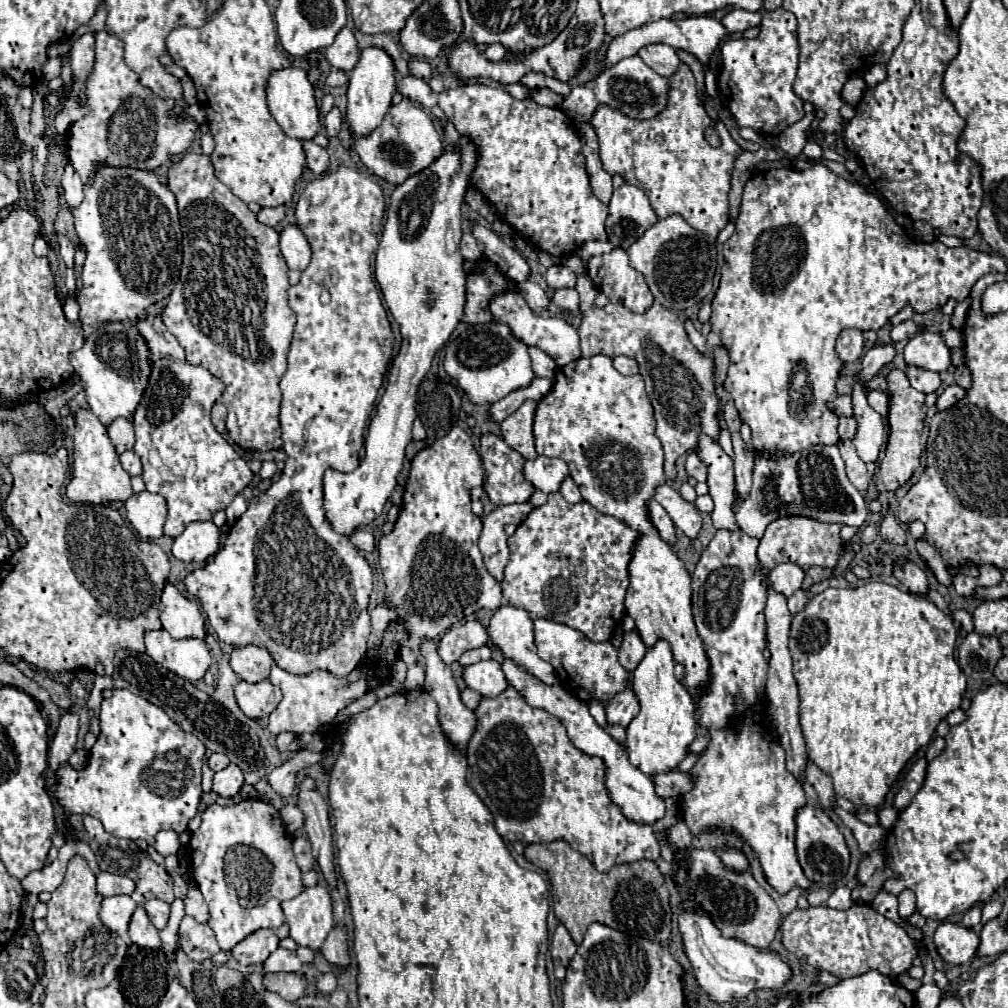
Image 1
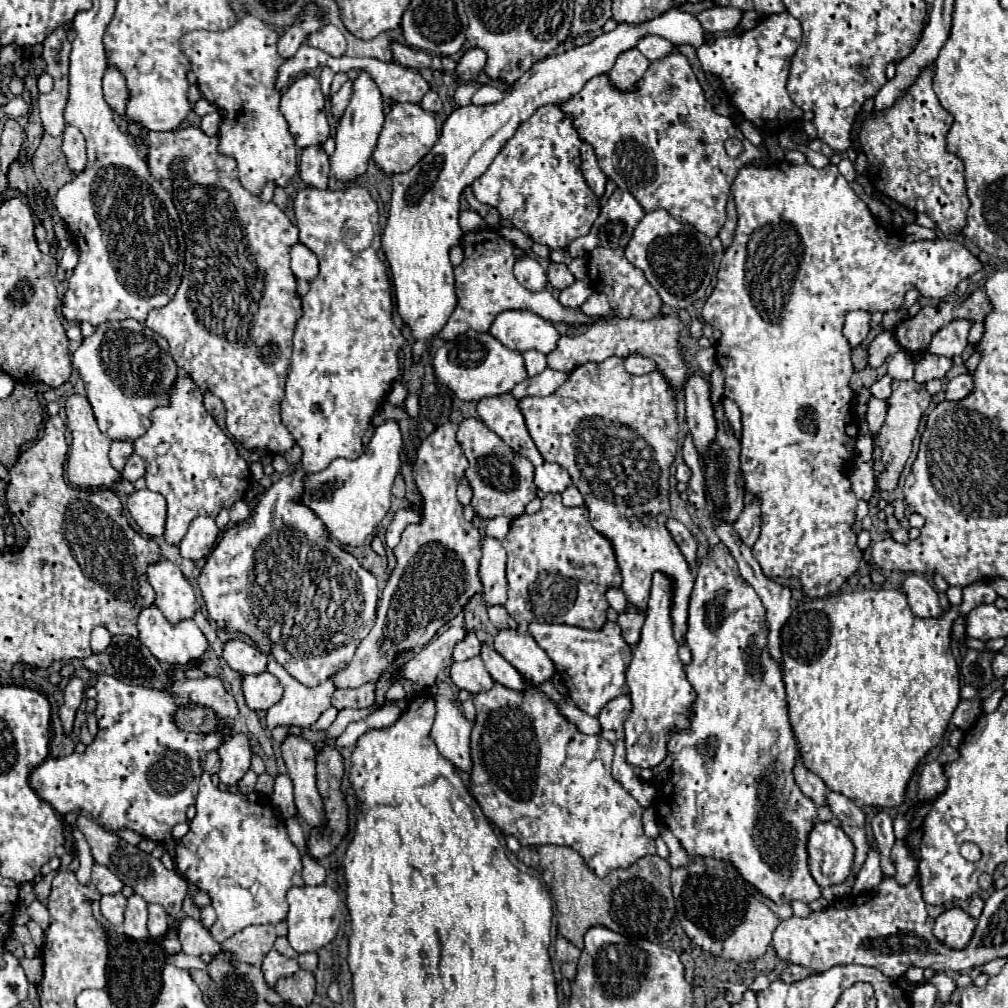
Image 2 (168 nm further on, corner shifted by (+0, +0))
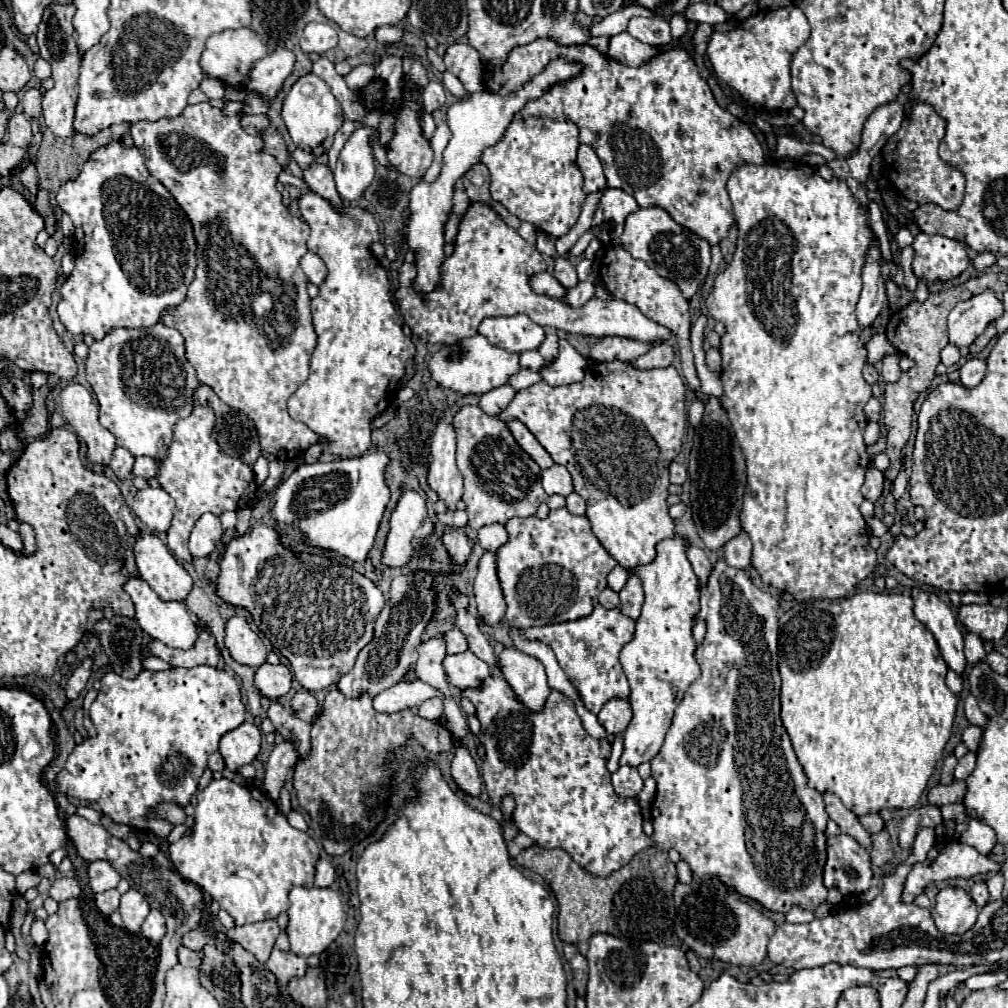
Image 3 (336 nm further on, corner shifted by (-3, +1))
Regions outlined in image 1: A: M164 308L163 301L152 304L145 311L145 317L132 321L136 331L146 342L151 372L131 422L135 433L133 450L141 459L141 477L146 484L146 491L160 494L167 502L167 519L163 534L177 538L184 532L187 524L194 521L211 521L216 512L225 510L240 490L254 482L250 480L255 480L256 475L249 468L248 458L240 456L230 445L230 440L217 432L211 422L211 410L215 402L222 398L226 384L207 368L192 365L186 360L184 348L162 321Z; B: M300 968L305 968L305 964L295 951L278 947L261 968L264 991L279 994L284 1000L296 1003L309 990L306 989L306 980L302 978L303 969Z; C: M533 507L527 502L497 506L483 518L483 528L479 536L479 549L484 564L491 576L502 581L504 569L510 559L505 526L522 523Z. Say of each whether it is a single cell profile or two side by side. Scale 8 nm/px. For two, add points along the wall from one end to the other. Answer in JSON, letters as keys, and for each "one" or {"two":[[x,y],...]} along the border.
{"A":"one","B":{"two":[[301,972],[268,971],[263,974]]},"C":"one"}

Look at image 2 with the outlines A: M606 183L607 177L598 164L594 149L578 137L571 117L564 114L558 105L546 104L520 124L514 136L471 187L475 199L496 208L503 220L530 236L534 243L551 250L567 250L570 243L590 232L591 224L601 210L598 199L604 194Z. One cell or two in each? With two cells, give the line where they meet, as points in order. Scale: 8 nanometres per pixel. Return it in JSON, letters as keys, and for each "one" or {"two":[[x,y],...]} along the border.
{"A":{"two":[[583,142],[579,148],[580,171],[589,188],[598,197]]}}

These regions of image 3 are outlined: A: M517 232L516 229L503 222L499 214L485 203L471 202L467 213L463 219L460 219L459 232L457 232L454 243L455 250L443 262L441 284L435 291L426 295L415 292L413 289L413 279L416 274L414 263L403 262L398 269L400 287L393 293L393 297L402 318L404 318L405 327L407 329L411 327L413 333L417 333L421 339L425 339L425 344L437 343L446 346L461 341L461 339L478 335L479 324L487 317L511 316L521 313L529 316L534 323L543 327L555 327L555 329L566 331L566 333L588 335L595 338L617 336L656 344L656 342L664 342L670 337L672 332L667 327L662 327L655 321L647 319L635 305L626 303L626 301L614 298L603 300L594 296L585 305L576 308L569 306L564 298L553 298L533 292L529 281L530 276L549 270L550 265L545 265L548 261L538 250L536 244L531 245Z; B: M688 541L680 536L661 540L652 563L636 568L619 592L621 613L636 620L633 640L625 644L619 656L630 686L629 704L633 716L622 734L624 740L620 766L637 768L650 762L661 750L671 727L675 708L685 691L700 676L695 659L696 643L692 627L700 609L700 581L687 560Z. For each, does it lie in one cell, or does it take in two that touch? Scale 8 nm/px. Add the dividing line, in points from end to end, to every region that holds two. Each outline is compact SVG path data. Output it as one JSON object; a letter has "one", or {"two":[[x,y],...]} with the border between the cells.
{"A":"one","B":{"two":[[636,573],[640,580],[641,589],[644,592],[640,614],[636,620]]}}

